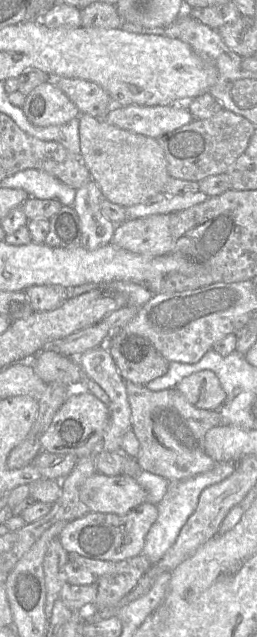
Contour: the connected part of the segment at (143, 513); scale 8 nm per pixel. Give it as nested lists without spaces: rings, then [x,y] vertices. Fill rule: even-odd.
[[[144,502],[124,515],[89,512],[81,518],[68,522],[59,533],[58,539],[68,553],[119,562],[142,553],[146,535],[157,517],[157,506],[149,502]]]

